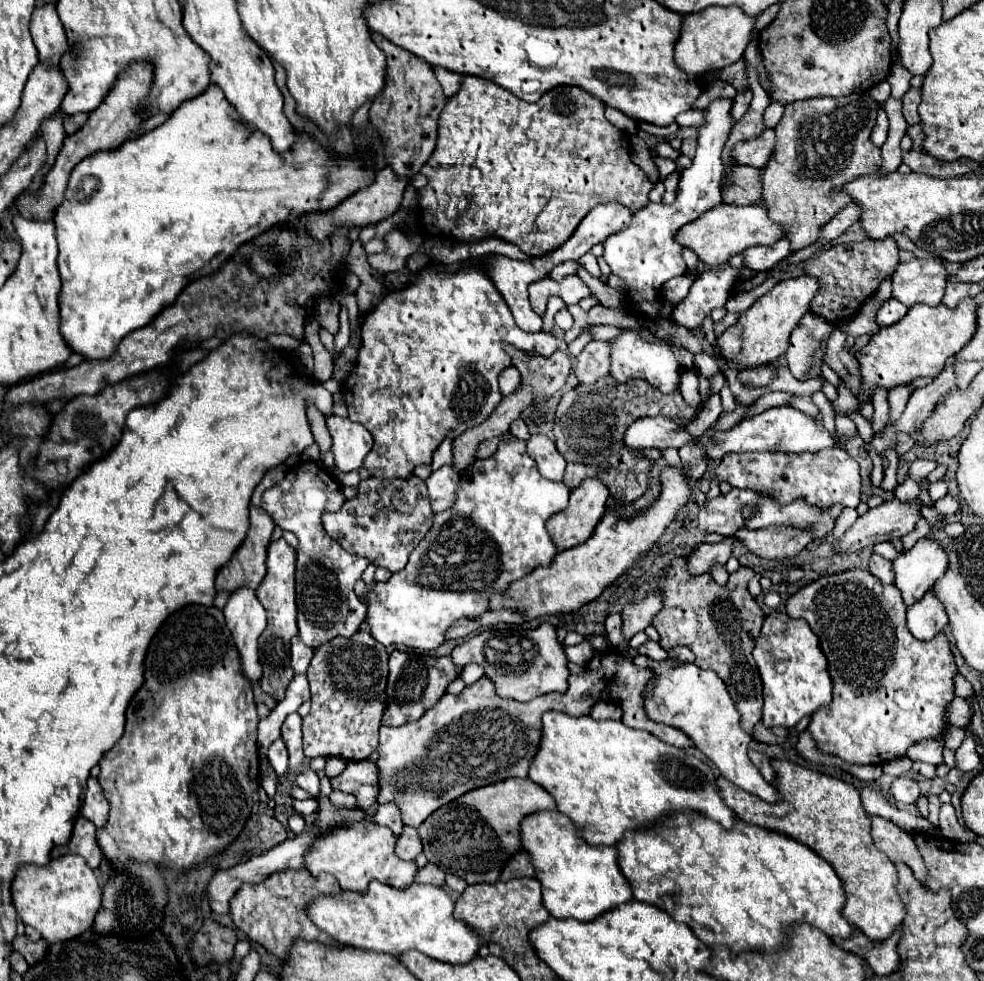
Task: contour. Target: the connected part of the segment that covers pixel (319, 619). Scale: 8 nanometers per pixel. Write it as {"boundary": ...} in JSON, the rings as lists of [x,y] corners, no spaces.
{"boundary":[[[302,462],[296,468],[292,468],[282,482],[274,484],[272,488],[268,488],[262,494],[262,508],[270,514],[270,518],[282,528],[282,530],[290,530],[298,536],[298,562],[296,562],[296,604],[298,604],[298,638],[310,646],[310,648],[318,648],[330,640],[334,640],[336,636],[344,636],[350,638],[360,624],[366,618],[366,606],[364,602],[354,594],[354,582],[362,576],[362,572],[366,570],[366,566],[370,564],[370,560],[348,554],[334,538],[330,538],[322,526],[320,516],[324,512],[336,512],[340,510],[340,506],[344,504],[344,492],[342,486],[334,480],[334,476],[322,468],[322,464],[318,462]]]}

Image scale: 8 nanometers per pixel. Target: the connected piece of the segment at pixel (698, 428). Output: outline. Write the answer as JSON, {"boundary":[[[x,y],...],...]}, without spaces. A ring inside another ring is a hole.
{"boundary":[[[712,394],[710,400],[706,402],[706,406],[702,408],[702,412],[698,414],[698,418],[694,422],[690,422],[686,428],[692,432],[692,434],[702,434],[706,432],[716,420],[718,416],[722,414],[722,404],[720,404],[720,396]]]}

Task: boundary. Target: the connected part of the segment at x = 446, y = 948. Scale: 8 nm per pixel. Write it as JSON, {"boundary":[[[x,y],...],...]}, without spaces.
{"boundary":[[[372,880],[364,894],[344,890],[328,896],[320,894],[306,908],[306,914],[320,930],[330,934],[340,944],[392,956],[418,950],[438,962],[464,964],[476,956],[482,940],[474,930],[466,928],[464,922],[458,922],[452,916],[452,910],[454,904],[450,896],[438,886],[412,884],[398,890]]]}

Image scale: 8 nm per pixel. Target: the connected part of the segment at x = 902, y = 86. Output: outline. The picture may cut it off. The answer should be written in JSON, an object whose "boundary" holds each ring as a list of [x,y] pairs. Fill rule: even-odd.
{"boundary":[[[892,60],[892,70],[890,70],[890,76],[886,80],[892,86],[892,96],[894,98],[902,98],[908,92],[910,78],[912,78],[912,74],[908,70],[900,68],[900,64],[896,60]]]}

